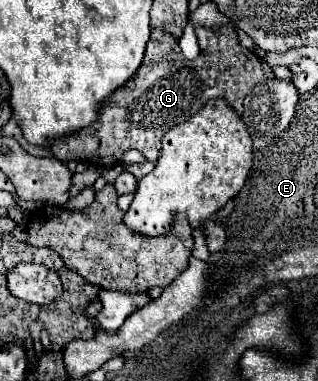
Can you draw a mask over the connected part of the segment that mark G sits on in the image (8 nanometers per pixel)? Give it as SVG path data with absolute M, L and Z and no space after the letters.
M200 27L200 29L196 29L196 37L200 43L200 55L194 61L190 61L182 55L178 41L170 33L152 31L148 47L146 47L146 57L144 57L140 69L136 71L132 81L128 81L128 85L116 89L116 93L112 93L112 97L108 97L108 101L102 105L102 117L100 117L98 125L92 125L76 135L68 135L64 139L54 141L50 145L50 151L54 153L54 157L64 161L64 163L76 159L76 161L88 161L96 167L112 167L112 165L122 161L122 155L126 153L126 149L138 149L148 157L148 161L156 161L160 155L160 149L162 149L164 133L170 127L178 125L182 121L188 121L210 99L226 99L228 105L240 115L242 101L250 93L250 89L260 81L276 79L270 65L266 65L264 61L260 61L258 55L254 55L252 51L248 51L240 45L238 35L232 27L222 27L216 31Z

